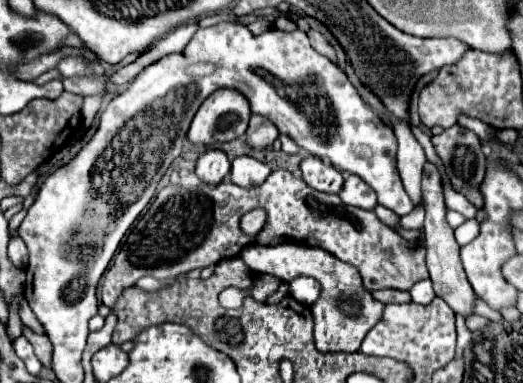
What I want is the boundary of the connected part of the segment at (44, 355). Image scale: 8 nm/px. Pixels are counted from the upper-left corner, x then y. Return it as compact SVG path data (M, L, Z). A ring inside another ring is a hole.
M28 326L22 328L22 334L24 334L24 338L34 346L38 360L40 360L44 366L50 366L50 358L52 358L52 346L50 346L50 340L48 340L44 334L32 332Z

